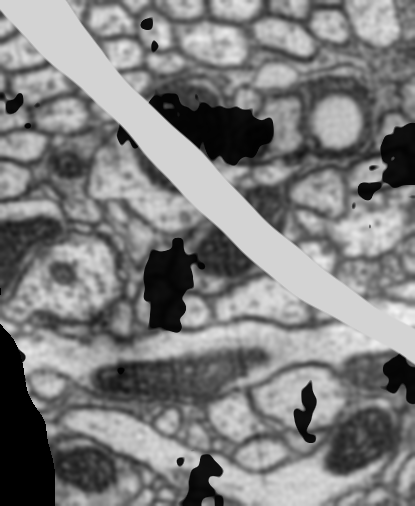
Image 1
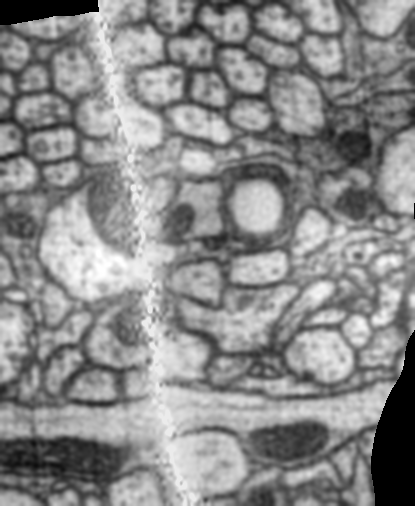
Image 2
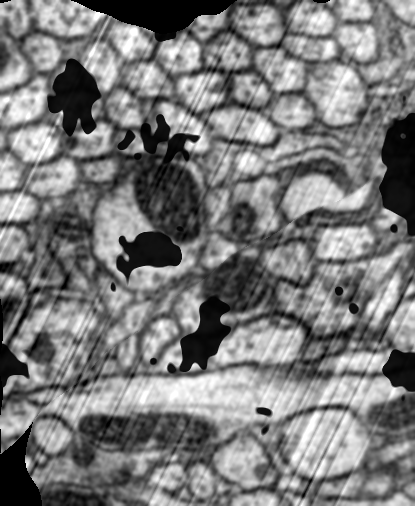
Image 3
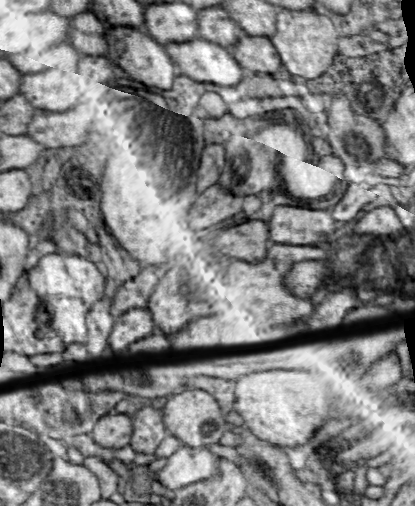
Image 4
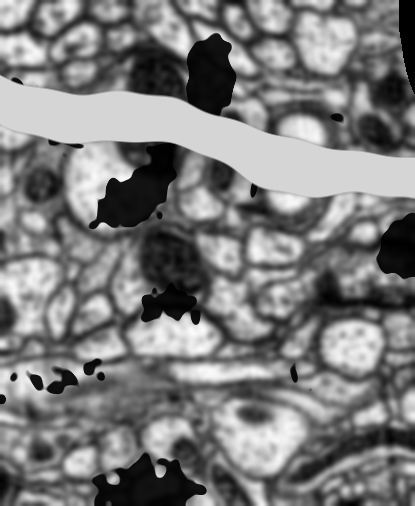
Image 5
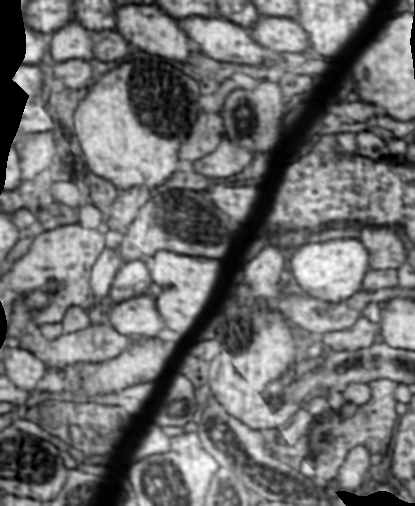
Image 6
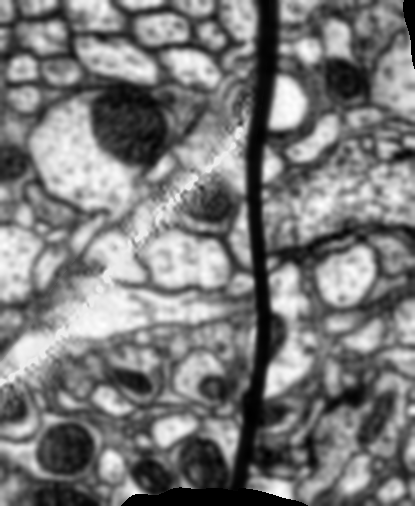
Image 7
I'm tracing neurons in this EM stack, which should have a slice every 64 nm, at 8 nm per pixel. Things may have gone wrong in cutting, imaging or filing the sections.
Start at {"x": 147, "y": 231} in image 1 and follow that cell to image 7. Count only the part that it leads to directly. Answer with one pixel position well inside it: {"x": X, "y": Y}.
{"x": 59, "y": 214}

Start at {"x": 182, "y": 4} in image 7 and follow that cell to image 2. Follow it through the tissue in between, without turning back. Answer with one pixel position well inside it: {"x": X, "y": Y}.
{"x": 196, "y": 49}

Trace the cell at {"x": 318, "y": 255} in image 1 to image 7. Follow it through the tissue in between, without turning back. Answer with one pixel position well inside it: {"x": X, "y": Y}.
{"x": 178, "y": 262}

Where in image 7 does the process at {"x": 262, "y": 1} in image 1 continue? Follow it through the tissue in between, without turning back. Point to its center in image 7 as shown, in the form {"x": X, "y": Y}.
{"x": 158, "y": 28}

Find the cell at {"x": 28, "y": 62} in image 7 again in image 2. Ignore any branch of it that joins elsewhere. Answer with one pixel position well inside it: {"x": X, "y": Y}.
{"x": 57, "y": 144}

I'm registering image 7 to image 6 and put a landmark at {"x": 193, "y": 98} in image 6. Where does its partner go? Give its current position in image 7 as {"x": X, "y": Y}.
{"x": 169, "y": 128}

